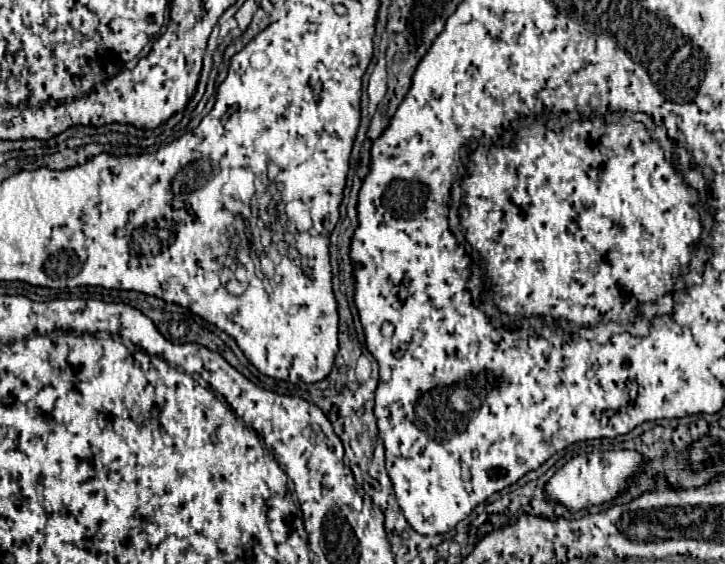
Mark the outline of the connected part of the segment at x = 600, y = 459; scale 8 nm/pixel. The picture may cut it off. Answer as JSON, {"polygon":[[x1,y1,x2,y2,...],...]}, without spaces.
{"polygon":[[618,450,618,452,592,452,592,454,580,454,566,462,546,484,546,492,552,500,564,504,568,510,580,510,592,504,604,504,610,502,620,494,624,488,624,482,628,476,636,474,640,470,642,458,638,452,632,450]]}

